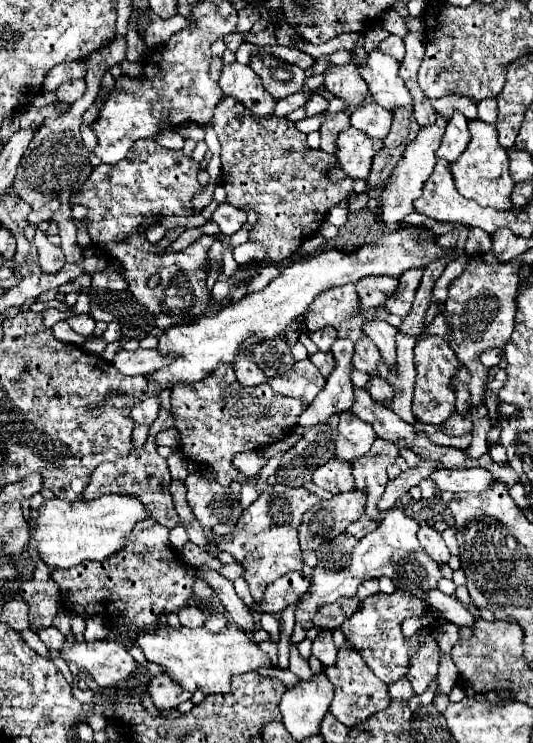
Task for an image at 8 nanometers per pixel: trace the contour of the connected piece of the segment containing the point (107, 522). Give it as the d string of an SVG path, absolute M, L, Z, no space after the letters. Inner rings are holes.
M101 495L93 501L65 501L55 497L51 501L45 501L39 511L41 515L37 519L37 527L31 529L33 537L39 541L39 557L49 567L61 569L75 567L81 561L105 561L109 555L125 547L125 539L129 537L137 521L151 517L139 499L133 499L129 495Z

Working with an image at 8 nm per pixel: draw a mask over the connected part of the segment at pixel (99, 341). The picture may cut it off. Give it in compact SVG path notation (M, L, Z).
M97 337L97 339L87 339L81 349L85 349L87 353L95 353L95 355L101 355L103 349L107 347L107 341L103 337Z

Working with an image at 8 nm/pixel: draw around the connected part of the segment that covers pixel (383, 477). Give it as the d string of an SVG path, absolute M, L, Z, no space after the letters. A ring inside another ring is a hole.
M375 439L371 451L351 463L351 473L355 479L355 489L367 495L365 515L379 523L383 511L377 509L377 501L383 497L387 485L387 467L395 465L399 459L399 447L385 439Z

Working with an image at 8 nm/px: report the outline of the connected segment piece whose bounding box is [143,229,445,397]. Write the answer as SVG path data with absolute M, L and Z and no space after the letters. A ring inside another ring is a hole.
M397 229L397 231L385 231L373 243L357 249L351 255L327 247L315 255L293 261L289 267L283 269L277 281L271 281L265 289L245 295L239 301L231 301L213 317L203 317L191 325L175 325L167 329L163 335L159 335L157 349L161 353L175 351L181 357L169 367L147 375L149 385L143 397L159 395L159 391L165 389L169 383L201 381L217 367L217 363L233 363L233 355L239 351L239 345L249 339L251 333L255 333L257 339L271 339L283 333L289 323L307 313L309 305L315 301L317 293L323 293L323 289L355 283L367 275L399 277L403 271L413 267L425 267L443 255L445 255L443 249L435 241L431 241L429 235L421 235L415 241L405 229Z

